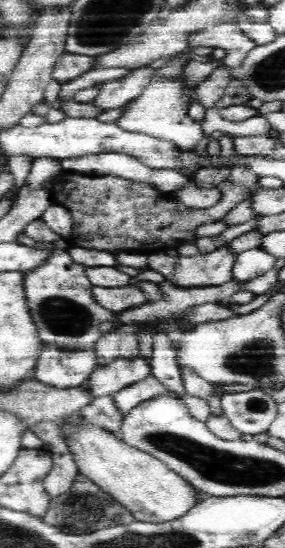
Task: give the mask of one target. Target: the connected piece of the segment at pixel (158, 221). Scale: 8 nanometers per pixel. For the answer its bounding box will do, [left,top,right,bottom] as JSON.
[49,171,251,251]

